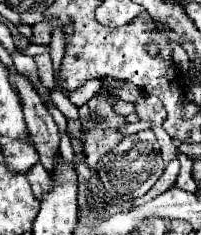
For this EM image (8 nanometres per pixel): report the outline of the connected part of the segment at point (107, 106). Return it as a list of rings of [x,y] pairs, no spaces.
[[[99,95],[93,97],[87,105],[79,109],[81,123],[83,123],[83,155],[85,163],[93,169],[97,169],[99,159],[109,153],[123,135],[117,131],[121,125],[125,125],[125,117],[117,115],[113,111],[111,97]]]

